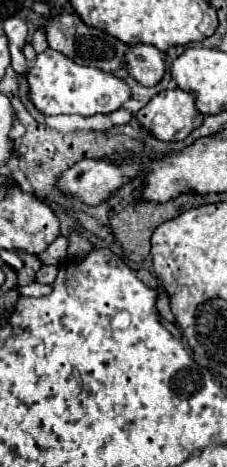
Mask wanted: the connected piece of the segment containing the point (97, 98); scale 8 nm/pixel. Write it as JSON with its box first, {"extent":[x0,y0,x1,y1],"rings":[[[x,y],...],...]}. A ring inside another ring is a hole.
{"extent":[27,48,131,116],"rings":[[[47,48],[45,52],[37,54],[35,64],[27,72],[27,84],[29,84],[29,100],[45,116],[53,114],[93,116],[97,112],[109,114],[119,110],[131,98],[131,88],[121,78],[109,72],[101,72],[99,68],[79,66],[67,56],[61,56],[61,52],[53,48]]]}

